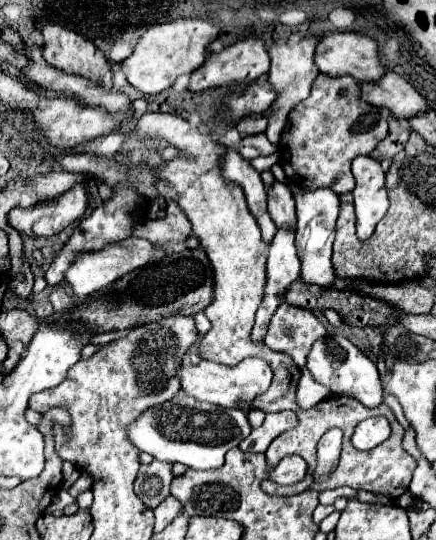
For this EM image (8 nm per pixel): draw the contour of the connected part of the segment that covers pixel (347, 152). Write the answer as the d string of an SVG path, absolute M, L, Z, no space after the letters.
M318 75L312 93L308 99L304 99L292 113L288 115L282 139L278 143L278 153L280 153L280 165L288 177L290 183L302 187L302 189L320 189L328 187L338 195L350 193L354 189L354 177L350 173L350 163L358 155L370 155L372 149L378 145L380 139L388 135L388 109L384 107L374 107L360 99L360 83L352 77L328 77L328 75Z

